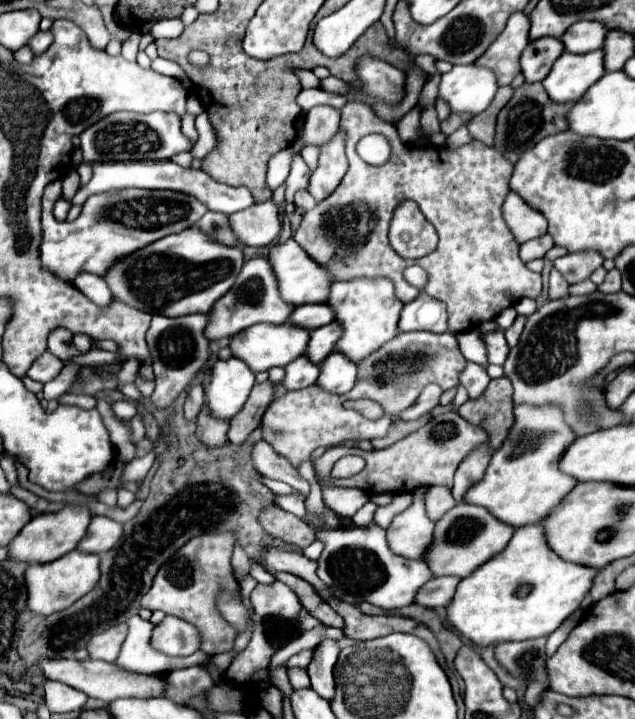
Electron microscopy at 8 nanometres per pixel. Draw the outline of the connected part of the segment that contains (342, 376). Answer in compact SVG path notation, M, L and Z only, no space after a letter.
M332 352L320 364L320 378L316 384L332 394L346 394L354 388L356 378L358 378L358 364L348 360L340 352Z

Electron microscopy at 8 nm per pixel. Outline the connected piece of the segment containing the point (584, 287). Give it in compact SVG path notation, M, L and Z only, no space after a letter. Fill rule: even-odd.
M584 280L584 282L570 286L572 296L586 296L586 294L592 294L592 292L596 292L596 284L592 280Z

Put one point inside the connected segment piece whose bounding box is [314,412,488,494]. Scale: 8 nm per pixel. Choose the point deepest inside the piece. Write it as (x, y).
(428, 457)

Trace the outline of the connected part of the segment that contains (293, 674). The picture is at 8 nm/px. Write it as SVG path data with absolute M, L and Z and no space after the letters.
M290 668L288 670L288 676L290 676L290 684L294 690L302 690L302 688L310 688L310 678L304 670L300 668Z

